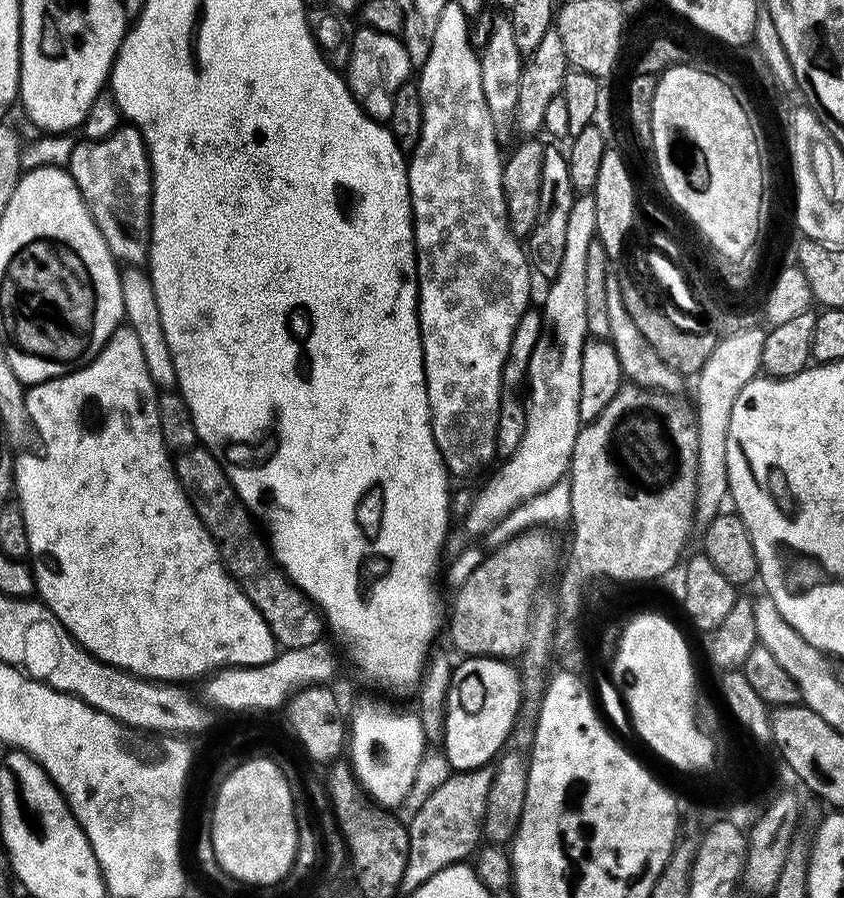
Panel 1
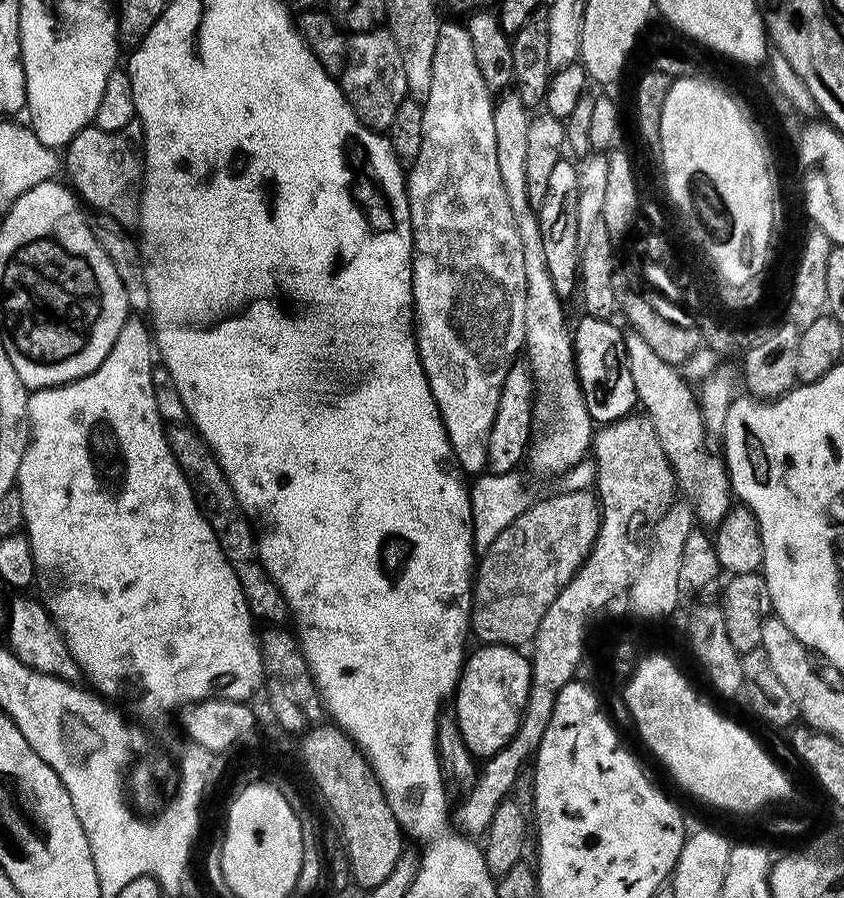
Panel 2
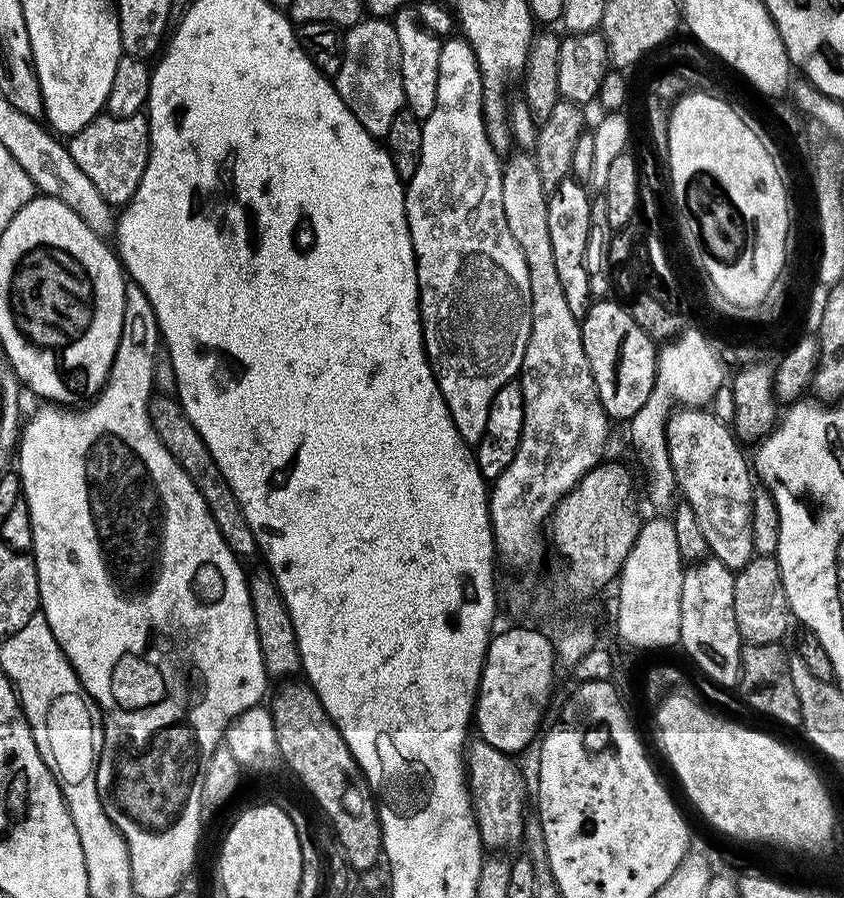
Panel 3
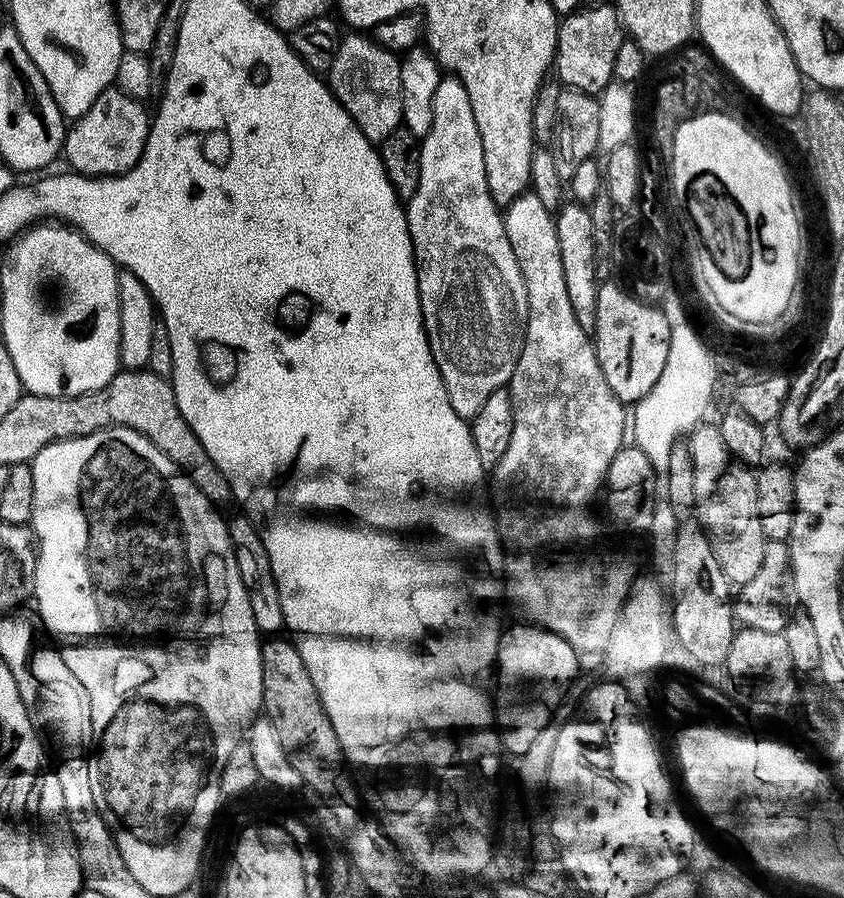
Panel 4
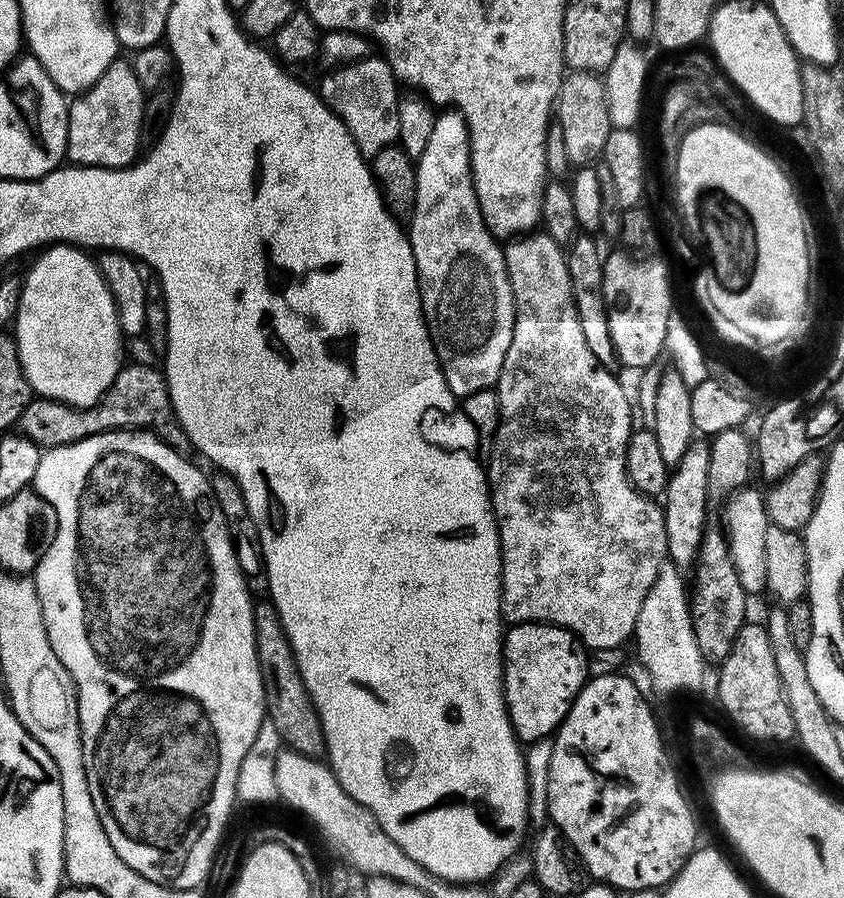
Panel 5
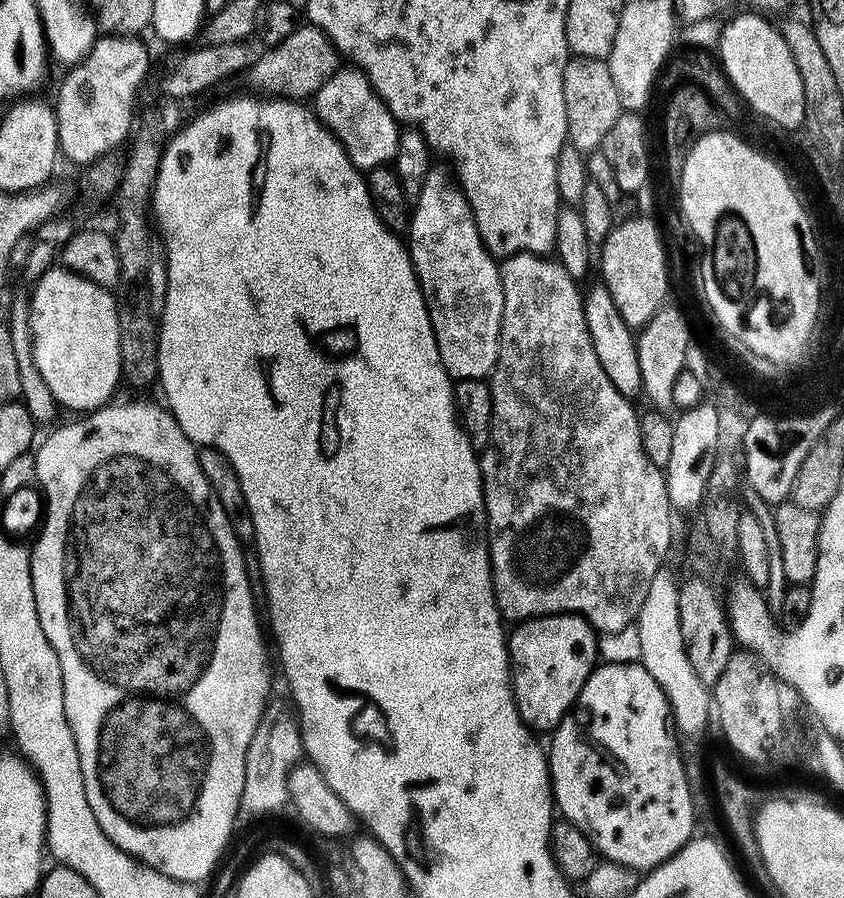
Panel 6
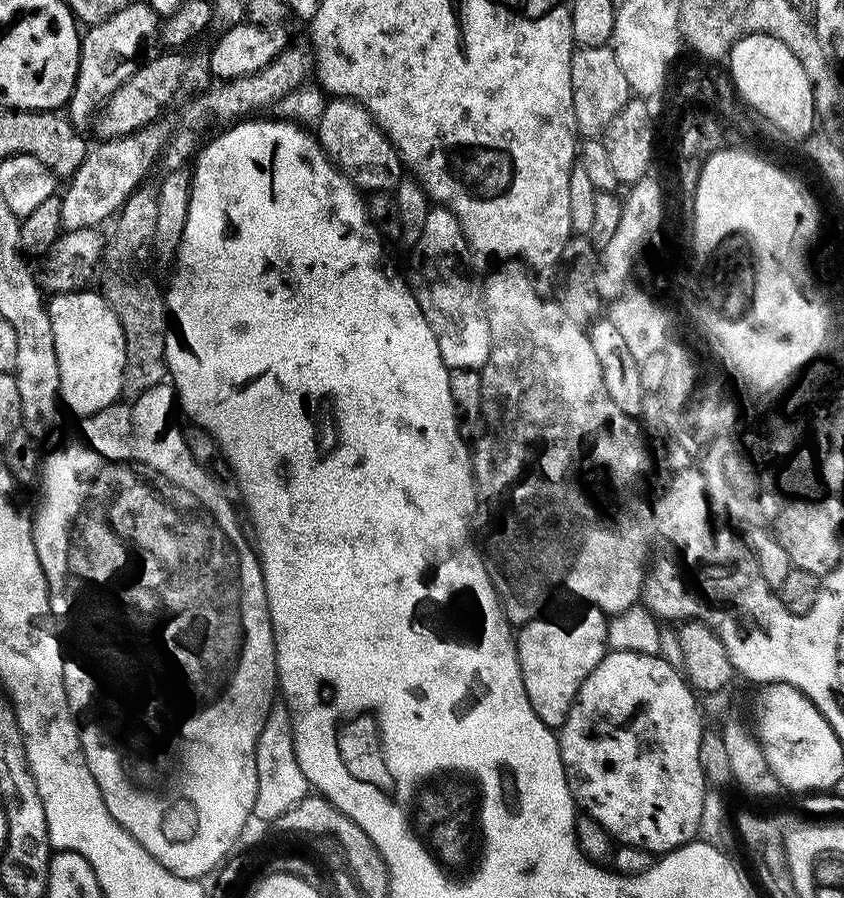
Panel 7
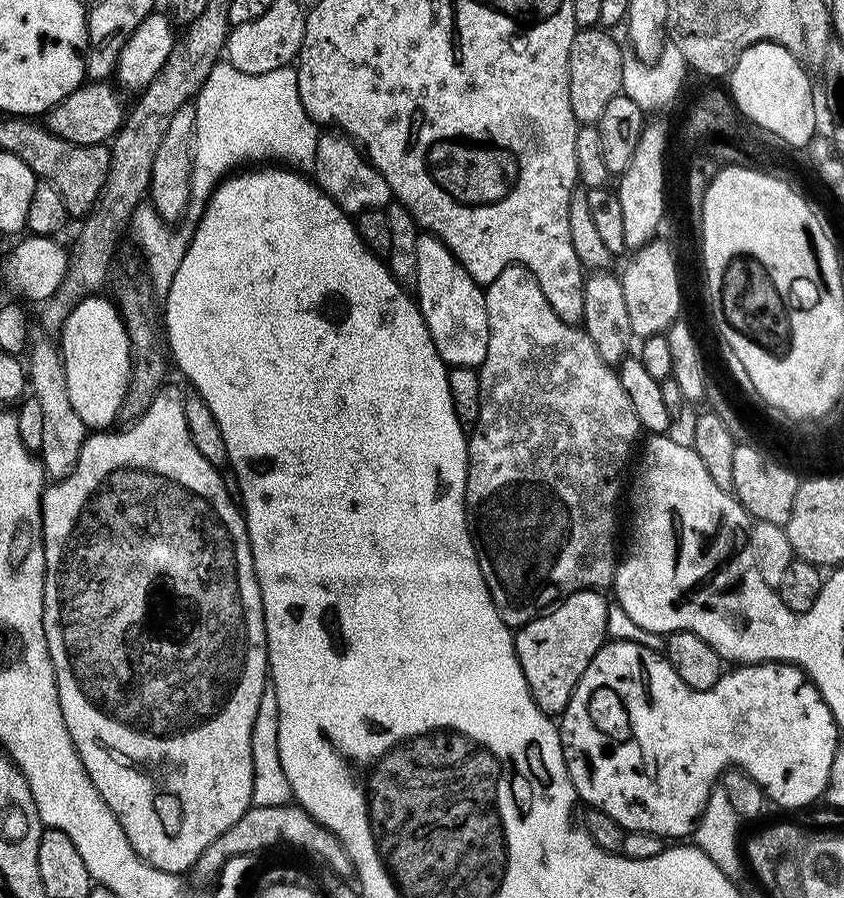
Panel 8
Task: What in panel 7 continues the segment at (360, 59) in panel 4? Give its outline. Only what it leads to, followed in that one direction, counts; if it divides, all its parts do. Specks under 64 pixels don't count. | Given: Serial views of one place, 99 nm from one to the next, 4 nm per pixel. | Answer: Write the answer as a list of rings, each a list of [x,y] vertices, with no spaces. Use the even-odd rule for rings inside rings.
[[[343,98],[329,99],[324,105],[319,120],[315,121],[314,135],[320,142],[321,150],[324,151],[329,160],[332,161],[333,166],[335,166],[339,172],[344,173],[348,181],[355,184],[361,193],[395,193],[396,187],[400,185],[402,179],[400,156],[397,155],[391,142],[388,141],[384,131],[372,121],[370,114],[357,100],[345,100]]]

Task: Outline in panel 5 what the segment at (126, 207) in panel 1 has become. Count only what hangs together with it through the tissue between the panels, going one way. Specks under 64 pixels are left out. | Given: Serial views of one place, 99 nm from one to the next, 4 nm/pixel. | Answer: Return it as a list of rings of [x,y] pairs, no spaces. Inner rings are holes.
[[[117,58],[94,86],[77,95],[68,105],[67,159],[85,168],[129,167],[137,159],[136,151],[142,140],[145,99],[146,89],[138,82],[135,67],[129,61],[127,64],[124,58]]]

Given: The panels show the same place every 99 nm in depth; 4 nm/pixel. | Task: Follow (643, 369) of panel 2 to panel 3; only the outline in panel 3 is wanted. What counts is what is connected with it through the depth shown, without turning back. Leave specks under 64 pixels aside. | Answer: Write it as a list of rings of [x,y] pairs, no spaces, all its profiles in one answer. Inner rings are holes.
[[[684,406],[673,411],[668,418],[667,433],[670,466],[673,467],[676,487],[683,503],[688,504],[690,510],[694,510],[694,518],[698,518],[698,527],[706,538],[711,559],[733,570],[744,568],[754,557],[751,534],[754,472],[746,452],[744,456],[740,449],[741,441],[725,421],[717,418],[715,412],[703,407]]]

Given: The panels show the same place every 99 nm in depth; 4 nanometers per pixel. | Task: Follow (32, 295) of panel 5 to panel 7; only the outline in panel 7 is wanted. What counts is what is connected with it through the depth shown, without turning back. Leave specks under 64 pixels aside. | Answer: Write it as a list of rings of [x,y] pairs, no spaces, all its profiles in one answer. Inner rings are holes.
[[[92,291],[56,294],[48,304],[54,330],[54,350],[58,354],[60,398],[63,407],[69,413],[77,412],[80,418],[113,407],[125,391],[126,346],[122,326],[105,297],[99,291]]]

